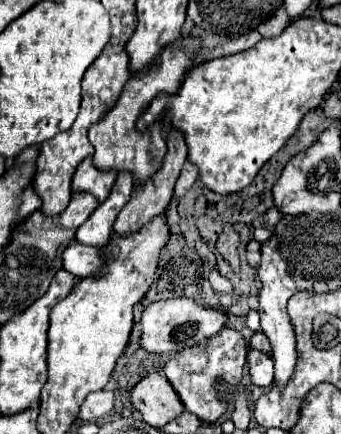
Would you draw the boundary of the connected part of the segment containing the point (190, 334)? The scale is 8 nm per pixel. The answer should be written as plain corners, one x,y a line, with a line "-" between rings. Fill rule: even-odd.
170,298
170,300
158,300
146,306
146,310
142,312
140,318
140,346
146,352
152,354
170,354
170,352
178,352
182,348
194,346
198,342
204,342
206,338
210,338
212,334
216,334
224,324
226,324
226,314
214,308
206,308
196,304
190,298

